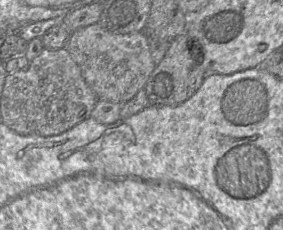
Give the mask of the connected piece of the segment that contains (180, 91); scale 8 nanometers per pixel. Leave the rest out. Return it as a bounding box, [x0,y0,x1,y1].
[146,33,205,106]

